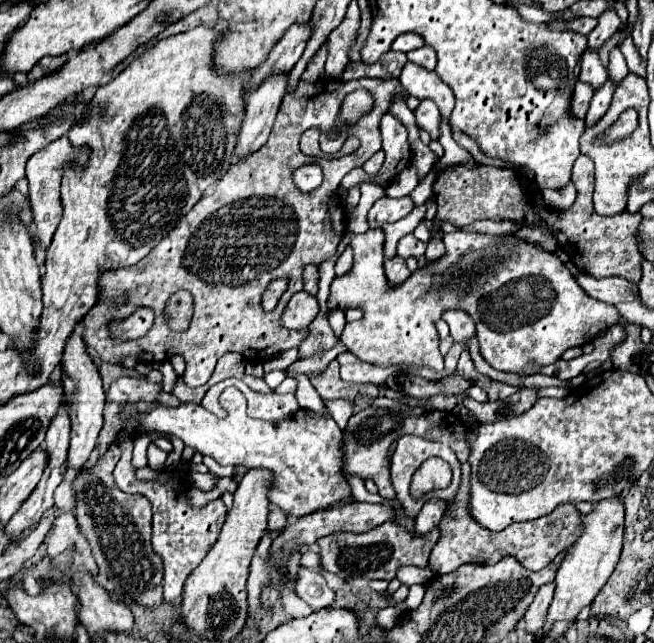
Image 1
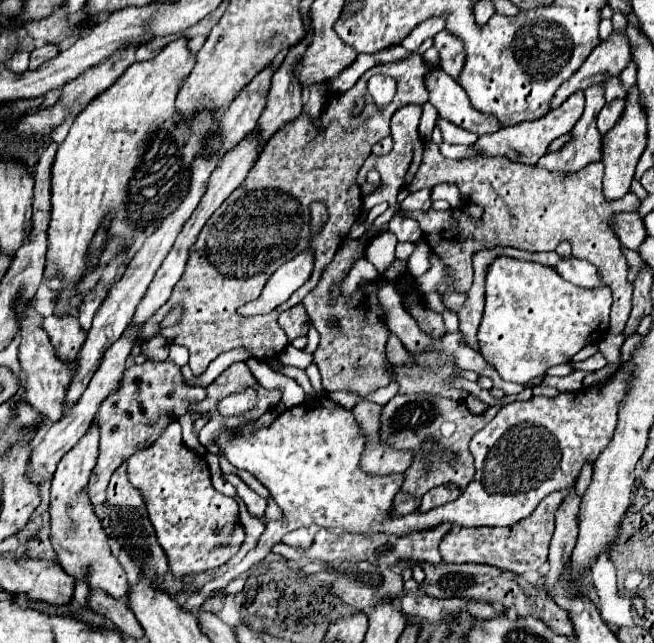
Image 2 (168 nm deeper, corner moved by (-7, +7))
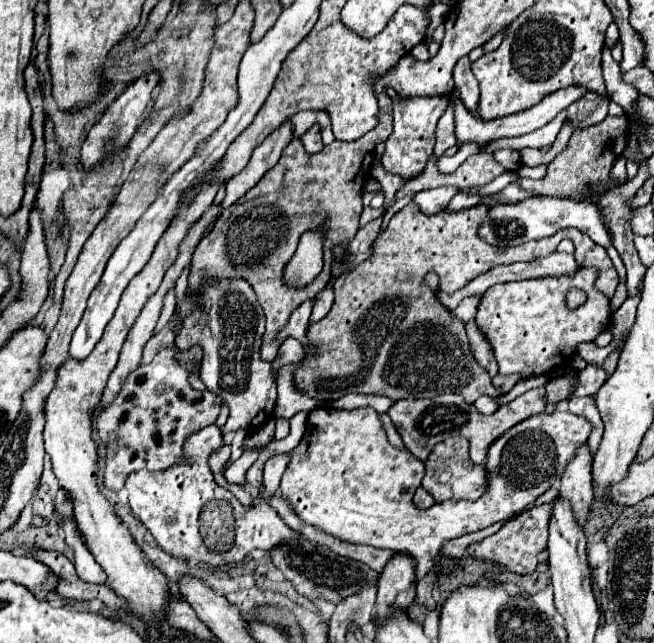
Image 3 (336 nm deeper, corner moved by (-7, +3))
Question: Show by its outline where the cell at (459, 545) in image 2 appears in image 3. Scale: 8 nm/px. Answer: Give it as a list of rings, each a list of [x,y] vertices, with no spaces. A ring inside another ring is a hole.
[[[540,505],[540,507],[534,507],[530,511],[524,511],[516,519],[508,521],[490,539],[484,539],[476,547],[470,547],[468,553],[474,555],[474,557],[484,557],[484,559],[496,561],[496,563],[504,565],[506,569],[510,569],[514,573],[520,573],[520,575],[532,573],[536,569],[536,565],[538,565],[538,553],[546,549],[546,541],[548,541],[548,515],[550,515],[550,505]]]

